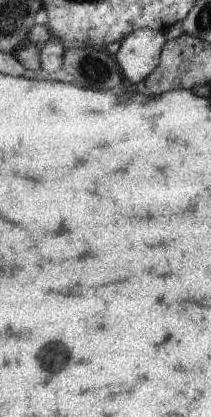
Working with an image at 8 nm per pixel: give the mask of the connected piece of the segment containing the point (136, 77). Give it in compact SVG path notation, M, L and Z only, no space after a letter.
M148 27L135 30L123 38L114 55L121 74L134 84L146 80L156 70L164 44L164 33Z

